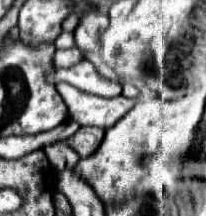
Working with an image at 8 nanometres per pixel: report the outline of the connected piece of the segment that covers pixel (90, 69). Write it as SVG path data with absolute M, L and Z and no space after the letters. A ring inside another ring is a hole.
M82 59L80 63L68 67L68 69L54 69L46 75L46 81L50 85L58 85L58 83L70 83L74 87L78 87L80 91L92 93L92 95L100 95L100 97L116 97L122 93L122 87L118 81L106 79L98 73L98 69L94 67L94 63L90 63L88 59Z

